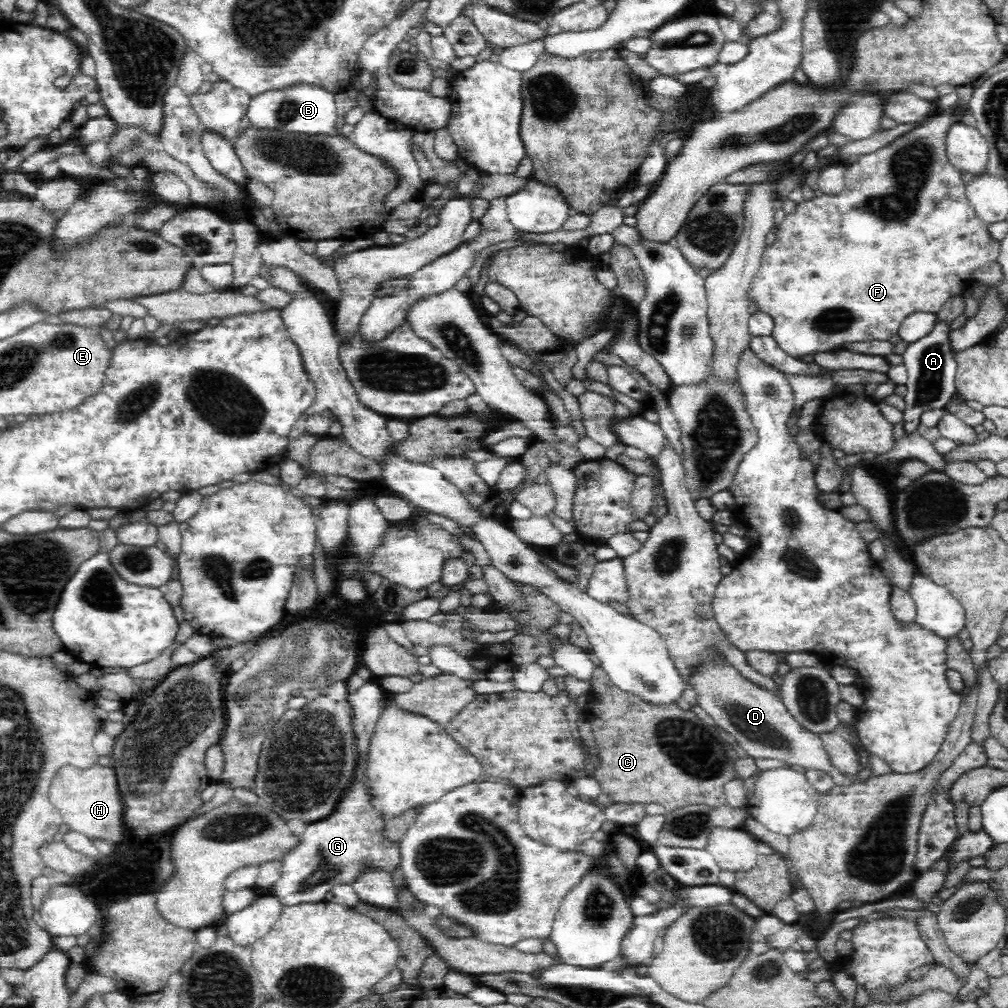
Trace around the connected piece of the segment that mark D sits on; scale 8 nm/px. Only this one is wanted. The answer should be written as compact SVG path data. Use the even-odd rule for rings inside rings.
M704 664L698 670L698 674L693 680L692 689L698 694L698 704L714 719L715 726L726 730L726 732L734 736L736 738L736 745L741 746L755 759L775 758L790 763L790 766L798 764L810 770L824 770L832 775L834 784L836 785L847 785L852 782L852 778L844 778L832 768L819 733L814 733L810 729L798 724L798 721L790 714L790 711L785 707L780 697L776 697L774 694L743 680L729 666L724 666L723 664L714 664L714 666Z

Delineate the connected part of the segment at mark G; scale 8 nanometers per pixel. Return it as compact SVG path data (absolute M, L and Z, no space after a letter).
M355 777L351 787L347 789L345 796L336 807L336 812L320 822L308 825L306 832L302 835L302 844L281 861L280 878L270 887L267 896L274 897L283 907L318 902L324 900L327 892L336 884L353 884L355 876L368 865L378 865L390 872L398 867L399 846L384 840L382 830L384 830L385 823L367 802L368 797L361 784L361 777Z

